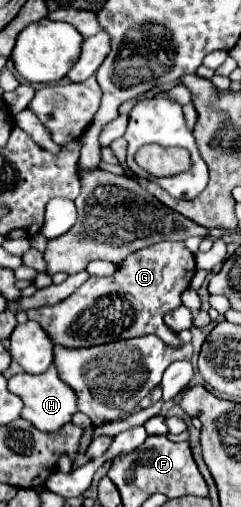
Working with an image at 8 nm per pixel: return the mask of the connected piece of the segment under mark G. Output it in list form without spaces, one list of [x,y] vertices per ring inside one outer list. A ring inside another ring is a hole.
[[[160,242],[160,244],[152,244],[150,248],[142,248],[142,250],[132,252],[130,256],[126,256],[118,264],[118,270],[112,276],[90,276],[76,292],[72,292],[60,304],[28,310],[26,314],[28,314],[28,318],[36,320],[50,334],[50,338],[54,338],[58,344],[64,344],[70,348],[108,344],[108,342],[128,340],[128,338],[136,338],[136,336],[144,336],[144,334],[154,334],[164,344],[168,344],[172,348],[180,348],[184,342],[176,336],[176,332],[172,332],[164,324],[164,314],[182,304],[180,296],[188,288],[194,272],[196,272],[194,254],[182,242]]]

